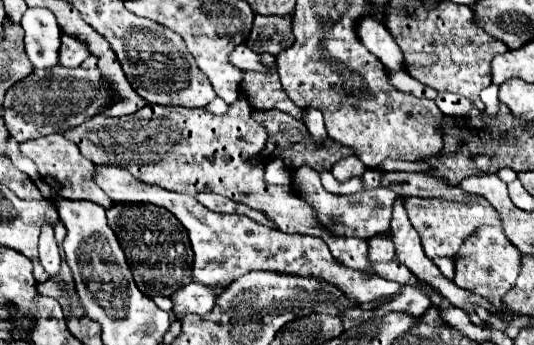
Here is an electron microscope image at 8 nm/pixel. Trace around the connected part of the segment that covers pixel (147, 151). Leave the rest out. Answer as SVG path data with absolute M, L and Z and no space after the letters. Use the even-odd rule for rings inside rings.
M237 99L225 115L213 115L203 109L187 111L183 107L143 107L141 111L127 117L97 115L83 125L65 131L63 135L79 147L83 157L97 165L123 167L135 179L163 187L167 191L185 195L217 193L245 203L273 219L279 231L321 237L329 245L329 251L335 255L335 259L341 259L351 269L367 271L367 267L371 267L373 275L379 275L387 281L419 287L419 279L407 267L403 267L403 263L393 261L395 247L389 239L391 229L383 237L369 239L369 259L391 263L371 263L367 259L365 239L341 239L339 235L331 235L331 231L327 231L319 219L315 219L315 211L311 211L311 207L307 207L307 203L303 203L289 187L275 187L263 179L263 147L267 143L267 129L255 123L251 117L251 107L245 99Z

